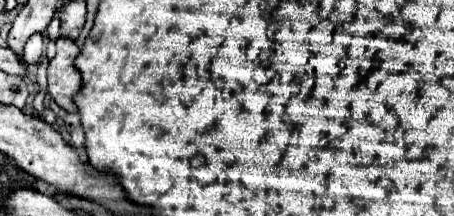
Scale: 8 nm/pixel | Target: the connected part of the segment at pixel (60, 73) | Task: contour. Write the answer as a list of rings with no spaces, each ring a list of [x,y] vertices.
[[[70,38],[56,40],[56,56],[48,64],[48,92],[66,112],[76,112],[74,96],[80,92],[80,72],[74,66],[80,48]]]

